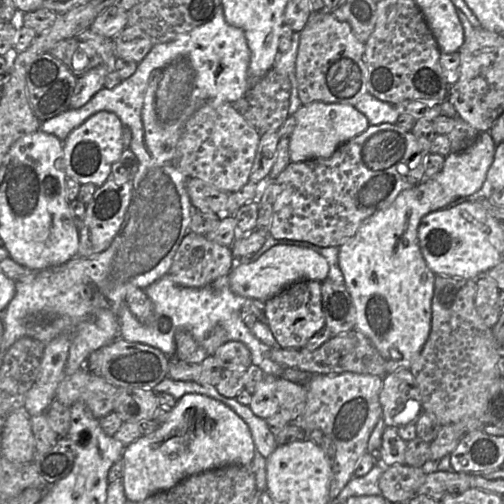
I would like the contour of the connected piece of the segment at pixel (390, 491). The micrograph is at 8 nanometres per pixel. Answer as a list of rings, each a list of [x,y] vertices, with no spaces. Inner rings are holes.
[[[407,465],[386,467],[379,479],[381,495],[388,503],[407,503],[417,495],[429,468]]]

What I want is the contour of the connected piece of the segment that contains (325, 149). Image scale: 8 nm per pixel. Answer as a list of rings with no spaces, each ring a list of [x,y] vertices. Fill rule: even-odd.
[[[316,101],[301,105],[293,116],[296,125],[289,136],[289,158],[290,162],[294,163],[314,158],[329,158],[341,144],[369,127],[366,116],[349,104]]]

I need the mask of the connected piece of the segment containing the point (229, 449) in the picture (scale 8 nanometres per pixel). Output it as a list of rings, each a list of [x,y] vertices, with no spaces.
[[[199,393],[177,400],[168,419],[149,435],[128,444],[122,454],[123,486],[128,501],[139,502],[177,485],[188,476],[228,465],[250,465],[255,445],[245,421],[224,403]]]

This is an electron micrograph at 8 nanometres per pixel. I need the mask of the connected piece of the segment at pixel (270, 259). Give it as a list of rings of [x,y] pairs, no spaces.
[[[275,245],[254,262],[235,264],[228,277],[233,293],[252,300],[267,301],[300,280],[323,282],[328,272],[329,265],[319,253],[294,245]]]

